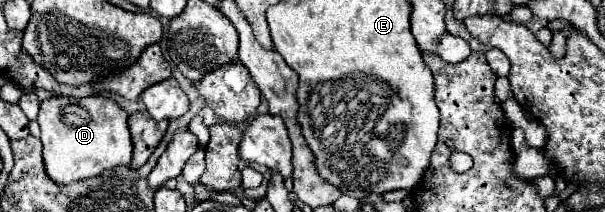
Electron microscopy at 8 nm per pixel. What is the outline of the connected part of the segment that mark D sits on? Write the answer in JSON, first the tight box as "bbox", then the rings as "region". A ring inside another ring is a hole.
{"bbox":[39,96,131,184],"region":[[[53,96],[41,102],[39,126],[43,142],[45,170],[57,184],[71,184],[101,174],[103,170],[131,162],[131,134],[127,126],[129,114],[105,96]]]}

